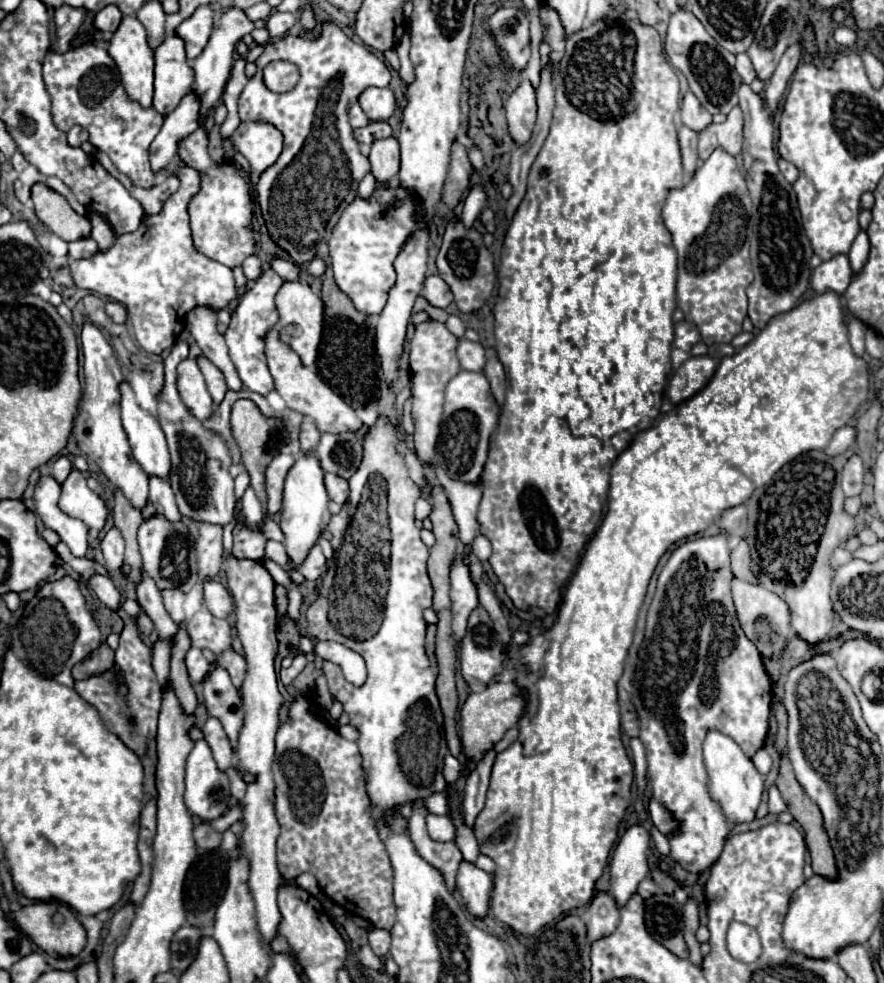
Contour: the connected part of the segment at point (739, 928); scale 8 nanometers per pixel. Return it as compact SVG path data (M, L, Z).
M731 923L727 931L727 949L735 959L743 963L753 963L761 955L761 943L757 931L743 923Z

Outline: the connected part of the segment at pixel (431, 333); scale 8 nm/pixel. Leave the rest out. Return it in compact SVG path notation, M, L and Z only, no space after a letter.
M425 321L415 327L413 337L409 341L409 367L413 373L413 423L415 423L415 453L421 463L435 465L435 443L439 439L439 427L443 417L443 391L449 379L453 379L461 367L457 361L457 345L459 339L439 321Z

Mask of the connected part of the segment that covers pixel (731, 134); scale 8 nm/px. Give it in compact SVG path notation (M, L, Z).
M733 107L723 123L711 123L711 127L699 133L699 157L707 159L715 147L723 147L731 155L739 155L743 145L743 115L739 107Z

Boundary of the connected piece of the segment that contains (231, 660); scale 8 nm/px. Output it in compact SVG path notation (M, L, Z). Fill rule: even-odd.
M229 649L229 651L223 651L223 653L217 657L217 663L229 671L231 681L233 681L233 685L235 685L237 691L239 691L239 687L241 687L241 683L243 683L243 675L247 673L247 663L245 663L245 659L243 659L239 653L235 653L233 649Z

